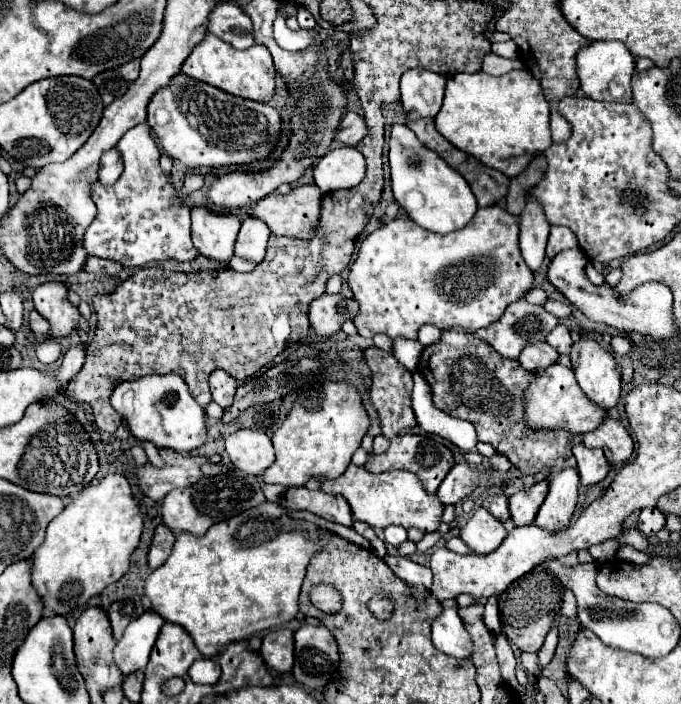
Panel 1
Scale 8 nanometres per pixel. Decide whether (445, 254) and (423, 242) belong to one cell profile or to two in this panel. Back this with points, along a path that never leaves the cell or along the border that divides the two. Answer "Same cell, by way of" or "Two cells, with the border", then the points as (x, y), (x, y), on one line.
Same cell, by way of (434, 253)

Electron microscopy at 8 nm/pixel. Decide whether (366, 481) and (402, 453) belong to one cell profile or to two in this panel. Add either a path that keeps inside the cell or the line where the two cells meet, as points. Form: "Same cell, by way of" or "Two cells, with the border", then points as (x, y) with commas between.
Two cells, with the border (365, 467), (368, 472), (373, 473), (389, 472), (395, 469), (413, 472), (422, 481), (424, 490), (427, 490), (428, 494), (436, 493)

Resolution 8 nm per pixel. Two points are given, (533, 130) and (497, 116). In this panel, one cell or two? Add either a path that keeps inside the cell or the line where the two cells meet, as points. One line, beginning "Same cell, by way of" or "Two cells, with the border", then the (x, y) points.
Same cell, by way of (516, 119)

